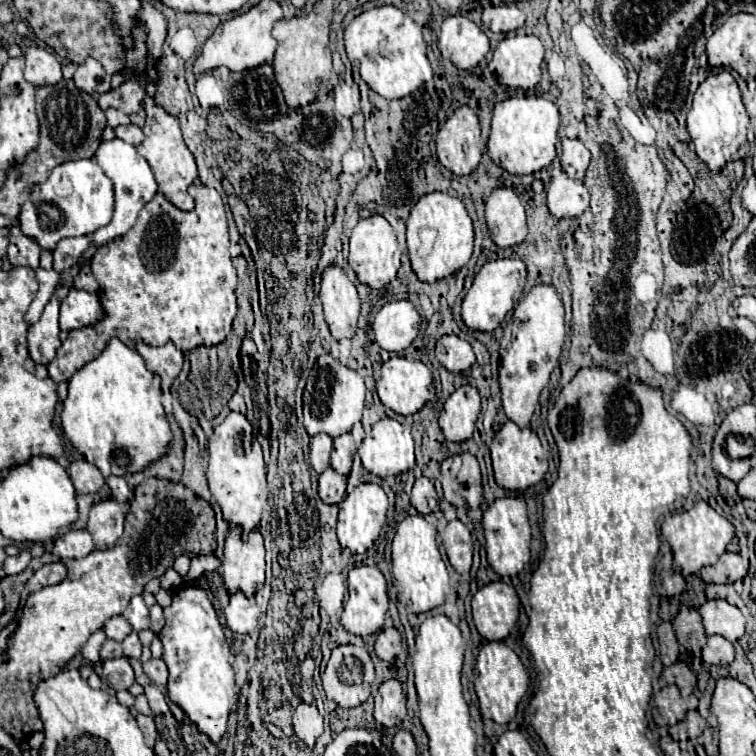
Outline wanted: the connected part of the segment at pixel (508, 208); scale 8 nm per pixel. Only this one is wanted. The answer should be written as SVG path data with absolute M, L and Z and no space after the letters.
M496 188L486 200L486 222L496 246L510 248L524 242L526 212L510 188Z

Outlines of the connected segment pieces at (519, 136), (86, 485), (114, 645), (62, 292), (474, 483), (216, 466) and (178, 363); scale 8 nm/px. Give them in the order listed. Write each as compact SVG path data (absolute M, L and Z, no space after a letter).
M542 96L528 98L508 98L494 106L492 110L492 130L488 138L488 156L496 166L510 174L534 174L552 164L556 156L560 114L554 102Z
M74 460L68 468L68 474L78 494L98 492L104 486L104 476L100 474L100 470L94 464L88 464L86 460Z
M106 640L106 642L104 642L104 646L102 646L102 650L100 650L100 656L102 656L102 660L124 656L124 654L122 654L122 646L120 646L120 642Z
M90 244L86 248L84 256L80 256L80 264L76 264L76 268L68 268L68 272L60 274L60 284L54 288L52 298L44 306L40 320L30 326L28 352L36 364L48 364L54 358L56 350L60 348L60 326L58 326L60 300L64 300L64 296L68 296L72 282L74 282L74 276L80 272L82 264L86 264L96 254L96 250L98 250L96 244Z
M456 454L442 462L440 474L444 498L456 508L476 510L482 504L482 474L472 454Z
M230 412L224 422L214 426L210 438L210 462L208 462L208 486L222 508L222 516L228 524L236 524L242 532L252 532L260 524L262 512L268 500L266 464L260 444L254 440L252 426L240 412Z
M140 342L140 344L136 344L136 350L144 358L146 368L162 378L162 390L168 392L174 378L182 370L182 362L184 362L182 352L172 342L168 342L164 346L148 346L148 344Z

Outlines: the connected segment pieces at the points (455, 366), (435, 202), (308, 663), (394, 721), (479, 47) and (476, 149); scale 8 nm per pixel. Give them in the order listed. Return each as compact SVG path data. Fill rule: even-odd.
M442 336L438 340L436 360L450 372L464 372L476 362L472 346L458 336Z
M444 192L424 194L412 208L406 228L408 228L406 230L408 254L410 254L412 270L418 276L418 280L436 282L468 264L472 256L474 230L472 230L472 220L458 198L452 198Z
M306 656L302 662L300 662L300 672L302 672L302 700L306 704L312 704L314 702L314 696L312 696L312 672L314 672L314 660L310 656Z
M386 680L374 696L374 718L386 728L400 726L406 718L406 694L398 680Z
M450 16L442 22L438 48L456 68L474 68L490 52L486 34L464 16Z
M460 106L440 128L436 138L436 154L444 168L458 176L472 174L482 158L480 124L470 106Z

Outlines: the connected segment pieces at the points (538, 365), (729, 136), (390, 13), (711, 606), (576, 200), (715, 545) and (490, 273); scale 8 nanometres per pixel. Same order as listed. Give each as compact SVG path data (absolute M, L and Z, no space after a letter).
M534 286L528 296L516 306L512 320L504 328L500 340L500 392L502 408L518 428L526 428L538 404L542 388L550 380L550 372L558 364L562 344L566 338L564 328L564 306L554 286Z
M724 70L720 74L714 74L714 76L708 76L698 86L698 90L694 94L692 110L688 112L686 124L688 124L688 132L692 136L692 142L696 146L698 158L712 172L720 172L722 166L746 142L746 130L748 130L748 114L744 110L738 84L728 70Z
M396 6L372 8L356 16L344 29L344 44L348 56L360 62L362 80L386 100L404 98L433 78L420 26Z
M708 600L700 606L700 614L708 636L720 634L730 642L736 642L744 634L746 620L742 612L726 600Z
M564 172L552 176L548 188L548 210L556 218L576 218L590 204L590 194L580 180L568 178Z
M700 500L690 510L668 516L662 522L662 534L672 546L674 568L682 576L688 576L688 574L698 574L700 568L708 564L716 564L720 554L726 552L726 546L734 538L734 526L724 516L720 516L708 502Z
M502 258L502 260L490 260L482 266L482 270L476 274L472 288L466 292L462 302L462 322L470 330L478 332L492 332L496 330L506 314L514 308L514 302L522 296L526 284L526 266L520 258Z

